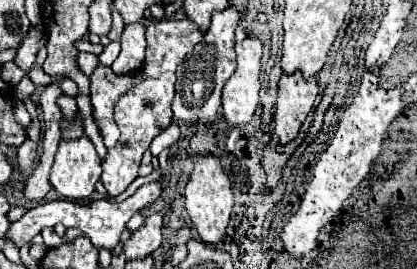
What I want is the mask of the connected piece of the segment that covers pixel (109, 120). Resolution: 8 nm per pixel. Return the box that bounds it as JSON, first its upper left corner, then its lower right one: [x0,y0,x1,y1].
[89,63,143,149]

